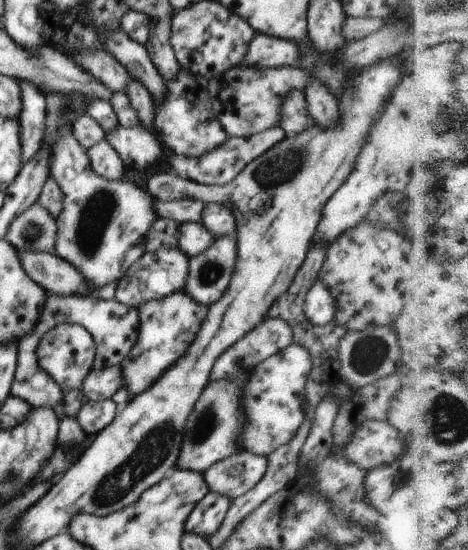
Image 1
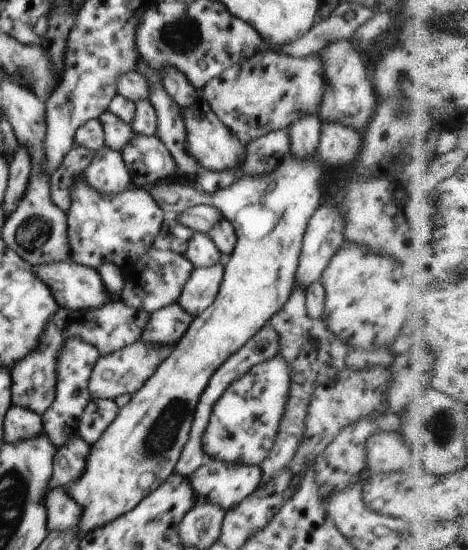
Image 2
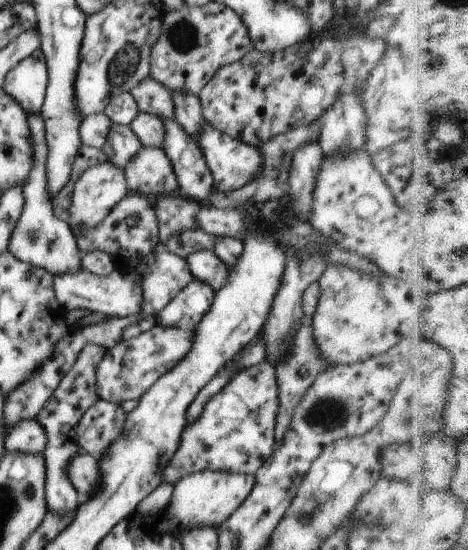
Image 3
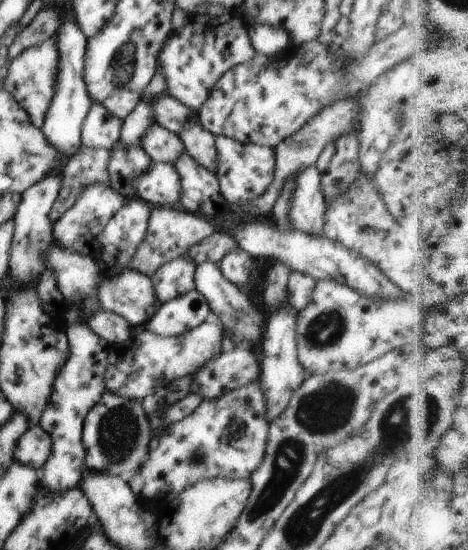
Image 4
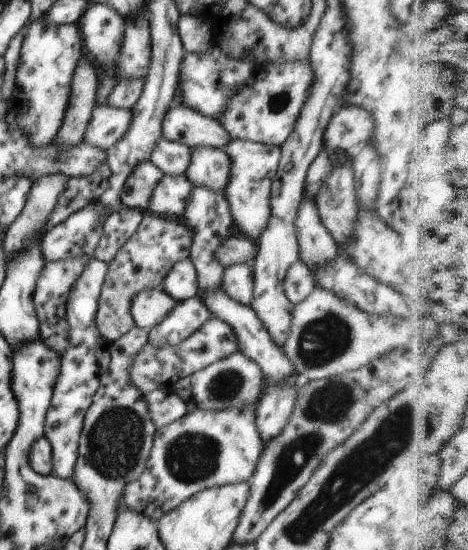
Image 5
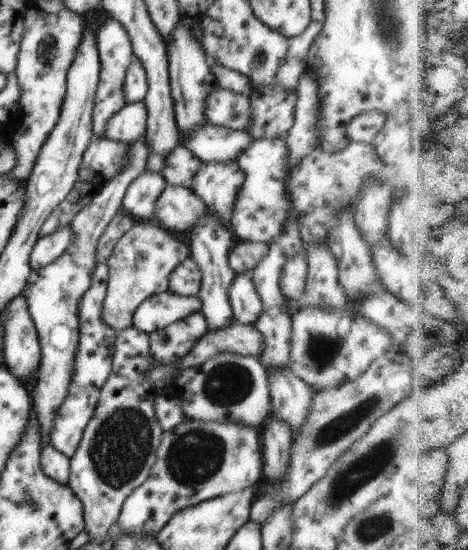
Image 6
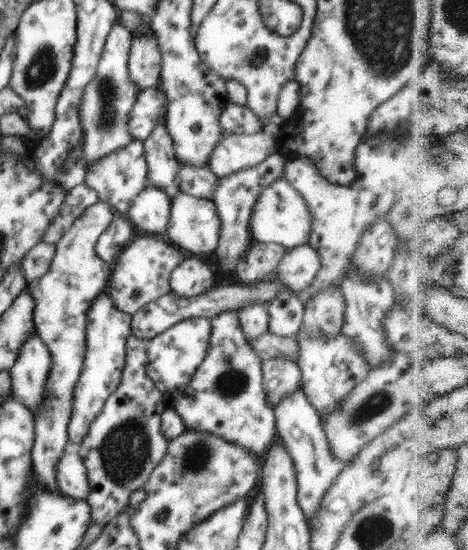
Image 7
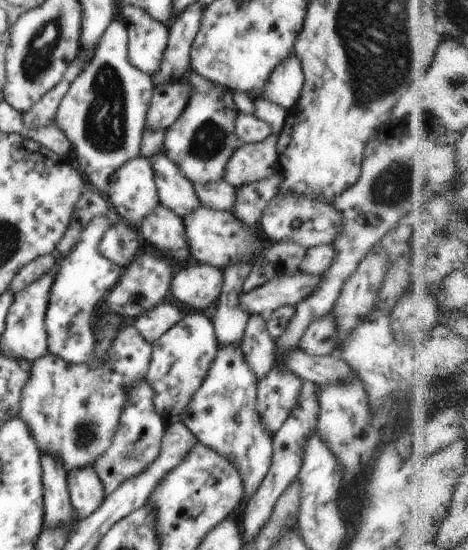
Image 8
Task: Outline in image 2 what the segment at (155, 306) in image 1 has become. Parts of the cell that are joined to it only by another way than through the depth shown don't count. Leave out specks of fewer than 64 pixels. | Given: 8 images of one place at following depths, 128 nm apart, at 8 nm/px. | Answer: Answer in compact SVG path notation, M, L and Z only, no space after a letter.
M177 302L148 313L146 327L141 340L160 347L176 346L188 331L194 316Z

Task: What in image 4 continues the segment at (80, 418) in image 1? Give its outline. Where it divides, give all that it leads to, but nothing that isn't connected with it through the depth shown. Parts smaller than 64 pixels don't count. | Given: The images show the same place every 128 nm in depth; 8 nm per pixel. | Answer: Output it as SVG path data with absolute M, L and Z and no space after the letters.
M106 390L99 398L98 404L92 408L83 423L82 443L85 449L85 468L117 475L120 478L134 477L147 462L150 444L154 442L151 434L148 414L143 410L141 401L121 398Z

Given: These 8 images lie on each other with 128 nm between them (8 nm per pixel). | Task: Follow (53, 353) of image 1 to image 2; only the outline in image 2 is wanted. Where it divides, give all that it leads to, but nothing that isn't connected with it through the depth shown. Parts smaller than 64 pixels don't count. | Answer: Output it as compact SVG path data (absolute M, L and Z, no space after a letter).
M79 337L68 338L57 353L55 363L55 374L57 375L55 400L51 403L50 408L41 415L43 430L57 448L62 447L71 435L76 434L78 421L82 417L87 403L91 400L88 389L89 379L100 356L94 346Z

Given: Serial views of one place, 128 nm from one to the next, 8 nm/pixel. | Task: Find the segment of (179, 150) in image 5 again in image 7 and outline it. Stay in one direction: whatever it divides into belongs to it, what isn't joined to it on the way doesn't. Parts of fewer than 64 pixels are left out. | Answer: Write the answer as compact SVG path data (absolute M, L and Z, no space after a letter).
M182 165L177 175L179 190L198 199L210 199L217 188L217 178L208 165Z

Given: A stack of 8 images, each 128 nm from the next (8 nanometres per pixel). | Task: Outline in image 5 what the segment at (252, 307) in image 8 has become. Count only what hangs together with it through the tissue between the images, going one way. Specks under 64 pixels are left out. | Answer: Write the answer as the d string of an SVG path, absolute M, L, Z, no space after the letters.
M145 289L133 297L131 316L135 327L146 331L157 326L177 304L163 289Z

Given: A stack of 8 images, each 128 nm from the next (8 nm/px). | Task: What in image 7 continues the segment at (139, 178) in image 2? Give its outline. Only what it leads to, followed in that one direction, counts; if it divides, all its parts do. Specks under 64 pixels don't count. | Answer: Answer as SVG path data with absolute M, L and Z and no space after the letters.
M178 193L169 202L169 222L164 238L184 250L189 256L210 254L216 251L221 223L210 199L198 199L187 193Z

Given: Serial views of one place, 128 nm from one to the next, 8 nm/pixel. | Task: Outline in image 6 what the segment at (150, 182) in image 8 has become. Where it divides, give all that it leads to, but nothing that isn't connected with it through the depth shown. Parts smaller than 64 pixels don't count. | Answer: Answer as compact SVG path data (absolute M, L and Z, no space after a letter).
M94 138L84 152L80 164L80 178L92 182L98 176L111 180L125 166L128 143Z

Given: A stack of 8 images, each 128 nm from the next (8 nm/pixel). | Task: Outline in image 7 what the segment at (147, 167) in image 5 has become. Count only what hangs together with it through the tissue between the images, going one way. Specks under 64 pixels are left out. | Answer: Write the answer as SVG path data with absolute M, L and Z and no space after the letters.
M146 184L143 191L130 204L124 216L133 224L137 233L164 238L169 222L169 197L156 186Z

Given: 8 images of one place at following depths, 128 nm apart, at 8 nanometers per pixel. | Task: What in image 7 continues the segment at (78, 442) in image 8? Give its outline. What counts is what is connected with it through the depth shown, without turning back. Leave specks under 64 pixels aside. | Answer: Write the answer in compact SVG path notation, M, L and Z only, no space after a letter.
M30 333L21 345L14 365L8 370L11 392L33 413L39 409L50 371L50 354L44 342Z

